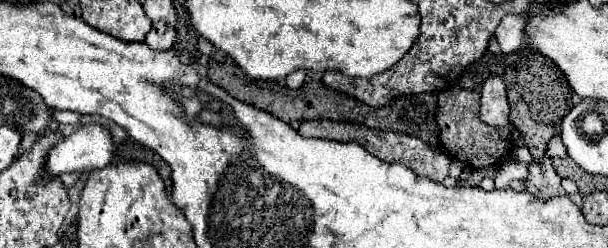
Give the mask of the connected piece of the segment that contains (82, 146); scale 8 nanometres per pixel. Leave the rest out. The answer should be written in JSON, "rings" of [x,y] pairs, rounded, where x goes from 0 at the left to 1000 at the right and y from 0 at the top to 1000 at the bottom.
{"rings":[[[143,500],[84,589],[71,661],[71,718],[87,726],[110,694],[150,694],[176,669],[183,629],[183,540],[166,500]]]}

